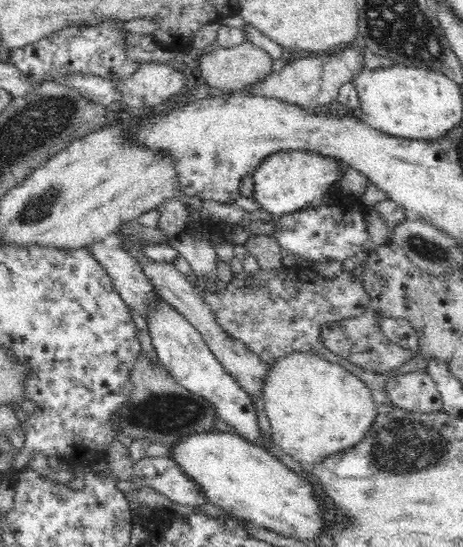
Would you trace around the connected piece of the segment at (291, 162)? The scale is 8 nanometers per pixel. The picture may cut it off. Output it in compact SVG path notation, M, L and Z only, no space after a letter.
M303 150L273 152L253 172L252 200L258 202L267 213L279 217L305 209L313 200L319 200L328 192L339 191L340 177L343 177L343 174L341 174L339 164L332 157Z

